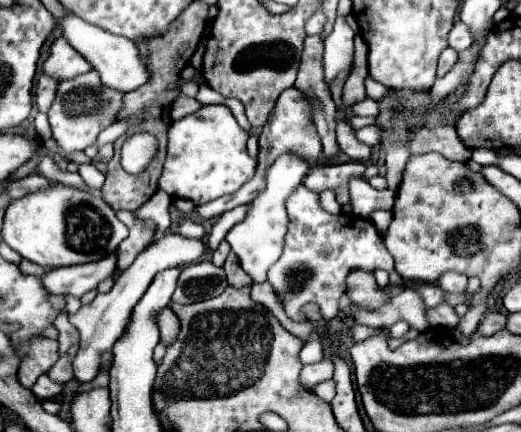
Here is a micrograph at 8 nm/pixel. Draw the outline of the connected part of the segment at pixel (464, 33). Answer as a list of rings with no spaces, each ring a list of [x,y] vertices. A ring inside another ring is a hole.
[[[462,21],[454,23],[454,27],[452,27],[450,35],[448,35],[448,43],[450,43],[450,47],[456,49],[456,51],[464,51],[464,49],[468,49],[468,47],[474,43],[470,27],[464,25]]]

